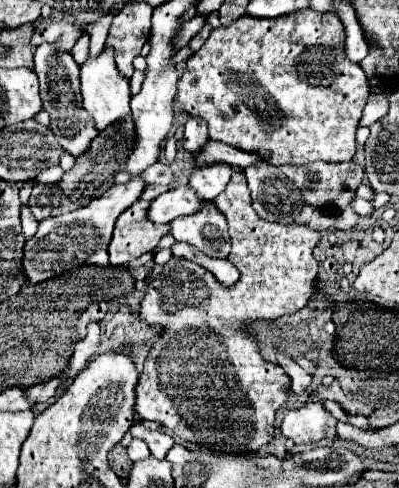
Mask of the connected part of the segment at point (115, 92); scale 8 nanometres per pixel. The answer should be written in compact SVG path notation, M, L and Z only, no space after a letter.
M104 47L94 59L86 59L80 65L80 85L82 85L82 105L96 121L96 129L104 129L114 121L124 119L130 113L130 85L128 79L118 73L118 67L114 65L114 49Z

